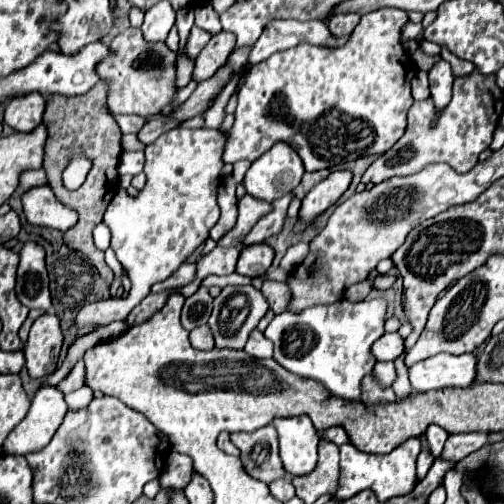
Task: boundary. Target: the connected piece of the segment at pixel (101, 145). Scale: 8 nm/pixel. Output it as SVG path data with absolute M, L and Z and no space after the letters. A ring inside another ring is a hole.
M98 81L86 95L78 97L64 97L64 95L50 95L46 101L44 111L44 123L48 127L48 141L46 141L46 155L44 155L44 171L48 175L48 185L58 197L58 201L78 213L78 223L70 227L70 231L64 231L64 243L70 249L82 251L98 269L100 277L112 285L114 273L104 261L104 251L96 249L92 239L92 229L102 221L102 215L112 201L118 185L118 161L122 153L122 131L116 123L116 119L110 115L106 107L106 83ZM70 155L86 155L86 159L92 161L92 169L88 173L88 179L82 183L76 191L66 191L62 187L62 171L66 167L66 159Z

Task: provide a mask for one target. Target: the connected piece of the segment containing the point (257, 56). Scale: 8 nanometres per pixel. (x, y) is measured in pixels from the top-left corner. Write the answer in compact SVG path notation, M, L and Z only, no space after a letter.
M272 19L260 39L254 43L250 53L250 63L260 63L268 59L272 53L296 47L300 43L324 45L324 47L341 47L349 37L336 38L330 35L326 21L280 21Z

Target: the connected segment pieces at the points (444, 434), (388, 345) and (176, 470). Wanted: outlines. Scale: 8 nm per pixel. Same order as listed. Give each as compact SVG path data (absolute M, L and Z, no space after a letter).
M432 425L430 429L426 429L426 435L428 435L428 443L430 443L430 449L432 449L432 455L438 457L442 447L444 447L444 441L448 439L448 431L438 427L438 425Z
M384 333L374 345L372 353L376 361L394 361L404 351L404 339L398 333Z
M172 451L168 455L168 461L166 461L164 471L160 475L160 485L166 489L172 483L172 487L184 489L188 479L190 479L190 473L192 473L192 461L186 455Z

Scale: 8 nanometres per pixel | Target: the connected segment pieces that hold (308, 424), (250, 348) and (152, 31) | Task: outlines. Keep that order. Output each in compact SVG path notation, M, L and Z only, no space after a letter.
M286 417L274 419L272 425L278 431L280 441L280 459L284 469L290 475L306 475L316 467L316 447L318 447L318 431L314 429L310 417Z
M254 329L254 331L250 333L250 339L248 339L244 351L246 351L248 355L256 357L256 359L270 359L272 353L274 353L274 347L272 347L272 343L264 337L262 331Z
M166 1L156 3L144 15L144 23L142 23L144 39L146 41L166 41L168 31L172 29L174 21L176 21L176 13L170 7L170 3Z

